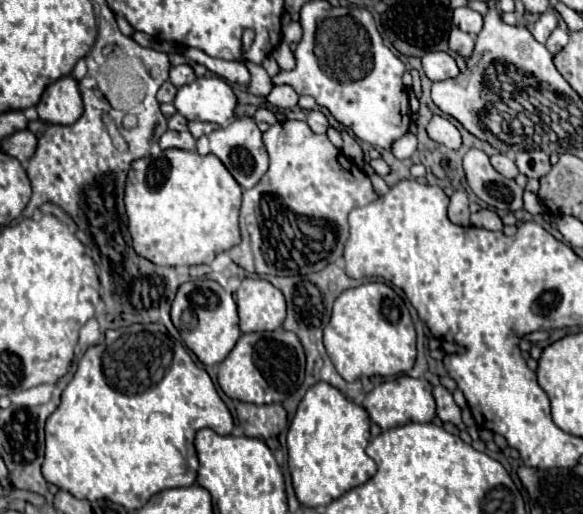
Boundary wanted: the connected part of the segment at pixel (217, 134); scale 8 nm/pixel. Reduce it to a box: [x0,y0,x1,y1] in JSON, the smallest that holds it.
[197,117,267,189]

